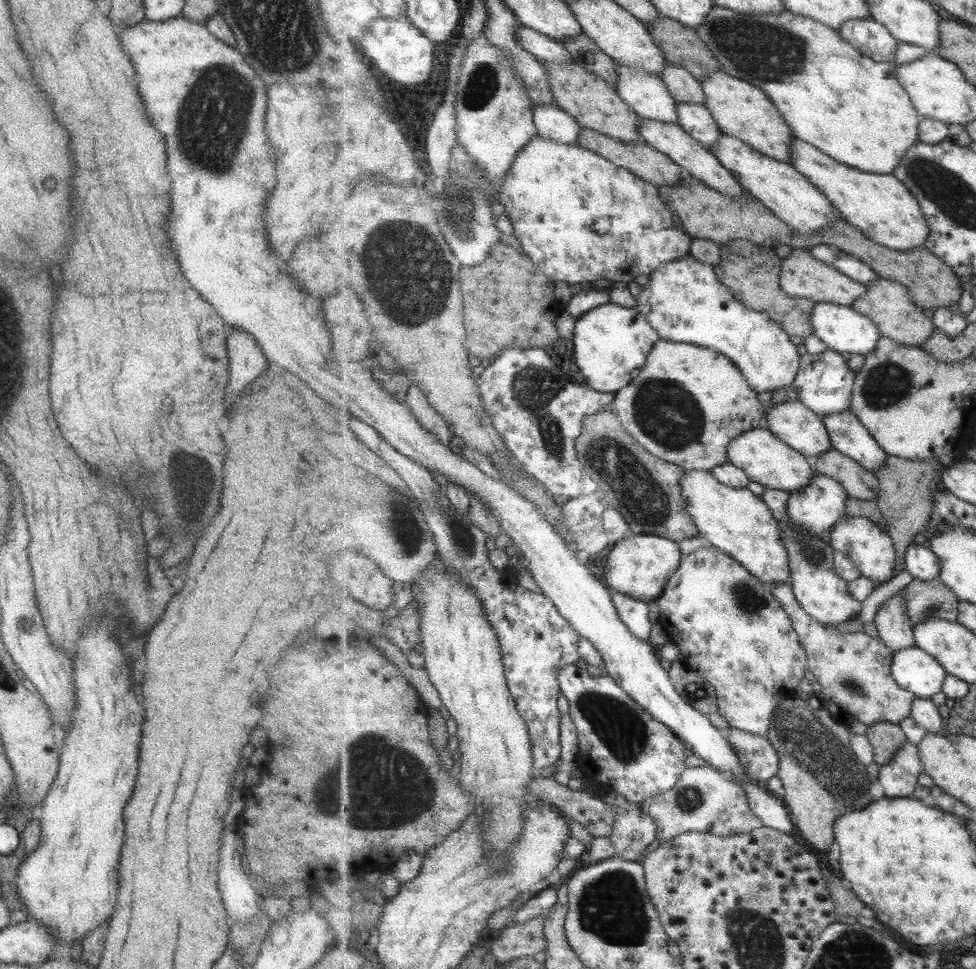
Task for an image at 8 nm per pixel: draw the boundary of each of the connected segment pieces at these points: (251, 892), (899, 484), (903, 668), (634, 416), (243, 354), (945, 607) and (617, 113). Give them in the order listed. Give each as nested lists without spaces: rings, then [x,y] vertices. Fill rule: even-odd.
[[[228,825],[222,829],[217,871],[217,888],[227,914],[245,924],[257,914],[257,894],[243,873],[239,856],[243,852],[241,832]]]
[[[889,455],[885,468],[876,473],[879,479],[880,497],[877,498],[883,518],[889,524],[887,531],[895,543],[898,562],[896,574],[906,570],[906,550],[917,534],[924,534],[935,507],[935,493],[941,490],[941,464],[937,460],[906,460]]]
[[[915,645],[894,651],[894,679],[917,698],[930,699],[943,692],[948,672],[930,653]]]
[[[660,339],[655,343],[653,350],[648,354],[647,364],[641,371],[641,374],[636,376],[625,388],[615,393],[615,399],[612,400],[611,407],[622,420],[627,432],[630,432],[631,436],[634,436],[639,441],[639,444],[642,444],[649,452],[652,452],[653,456],[657,456],[661,458],[661,460],[665,460],[671,464],[677,464],[686,471],[711,471],[715,466],[721,466],[721,464],[727,464],[727,462],[730,461],[729,446],[735,438],[744,432],[761,426],[764,418],[766,418],[767,407],[759,400],[757,393],[755,389],[751,388],[747,377],[742,373],[742,369],[740,369],[738,365],[735,366],[733,360],[729,360],[729,358],[721,354],[721,352],[715,352],[715,350],[709,350],[709,348],[705,347],[699,348],[699,346],[693,346],[693,344],[683,344],[679,341]]]
[[[228,326],[225,343],[228,354],[229,378],[227,381],[227,410],[232,407],[251,380],[255,380],[268,364],[266,356],[255,339],[237,327]]]
[[[941,577],[935,580],[914,578],[903,590],[908,613],[913,626],[929,617],[945,619],[951,622],[958,620],[960,600]]]
[[[575,62],[543,65],[546,67],[547,76],[550,77],[550,89],[554,93],[556,104],[575,118],[581,127],[595,129],[597,132],[614,139],[621,139],[626,143],[643,141],[639,132],[639,128],[642,127],[642,118],[630,104],[623,100],[622,96],[619,96],[615,86]]]

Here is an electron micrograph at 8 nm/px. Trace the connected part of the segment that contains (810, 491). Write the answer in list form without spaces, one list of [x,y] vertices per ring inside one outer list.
[[[815,471],[815,478],[807,488],[801,488],[799,492],[791,493],[788,507],[788,521],[784,524],[799,528],[803,534],[815,534],[819,536],[822,532],[830,531],[835,524],[846,516],[847,500],[849,494],[843,484],[831,476],[825,476]]]

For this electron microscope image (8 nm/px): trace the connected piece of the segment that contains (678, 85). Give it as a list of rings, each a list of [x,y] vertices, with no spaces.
[[[667,62],[662,72],[662,79],[678,103],[704,104],[706,101],[702,81],[686,68]]]

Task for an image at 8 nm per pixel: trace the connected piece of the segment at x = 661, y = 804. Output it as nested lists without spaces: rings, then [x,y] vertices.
[[[706,764],[688,767],[679,782],[665,794],[648,798],[639,807],[649,814],[657,825],[656,838],[668,841],[686,832],[704,832],[714,835],[731,836],[761,828],[763,821],[752,811],[747,791],[723,772]]]

